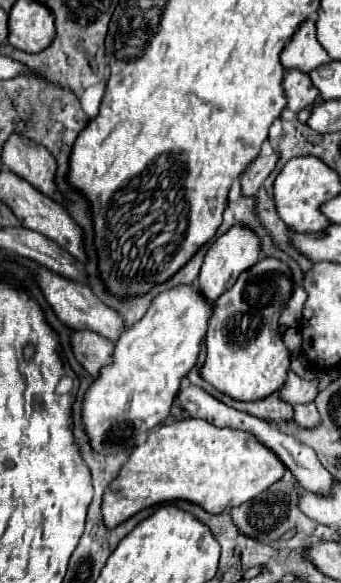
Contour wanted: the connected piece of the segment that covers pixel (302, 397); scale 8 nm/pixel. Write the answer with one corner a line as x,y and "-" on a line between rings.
289,377
287,383
279,389
279,399
289,403
289,405
303,405
303,403
311,403
317,395
317,379
315,381
307,381
301,377

